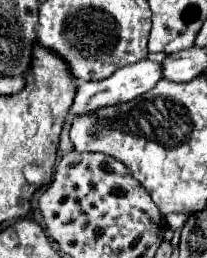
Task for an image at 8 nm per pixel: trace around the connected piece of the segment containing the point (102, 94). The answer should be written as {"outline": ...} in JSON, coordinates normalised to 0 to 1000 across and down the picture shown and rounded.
{"outline":[[[696,229],[696,236],[657,236],[638,252],[609,252],[589,267],[570,267],[551,291],[531,291],[522,306],[493,306],[493,314],[425,314],[425,322],[396,322],[367,353],[367,376],[357,376],[357,399],[338,415],[338,446],[329,446],[329,469],[309,484],[309,500],[338,492],[338,461],[367,453],[367,446],[415,446],[415,438],[444,438],[454,422],[493,415],[493,407],[570,407],[570,399],[609,399],[609,391],[638,391],[647,376],[725,353],[763,314],[783,306],[783,244],[744,244],[725,229]]]}

